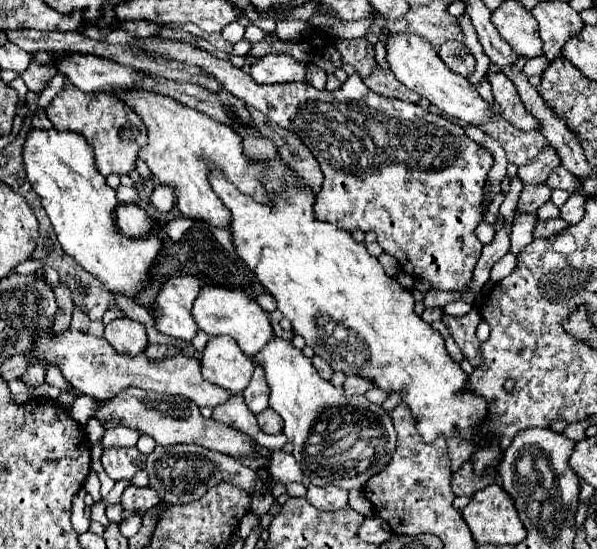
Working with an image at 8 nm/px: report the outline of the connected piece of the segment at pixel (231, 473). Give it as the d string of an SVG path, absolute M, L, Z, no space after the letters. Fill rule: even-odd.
M199 445L155 447L153 453L149 453L149 457L147 457L147 467L145 469L149 473L151 487L159 493L161 499L167 501L167 505L191 503L195 499L201 499L201 495L205 495L205 491L209 487L219 485L221 481L229 481L235 487L241 487L241 489L253 493L255 481L257 481L257 473L247 469L237 459L233 459L229 455L223 455L223 453L217 453L217 451L203 449Z

